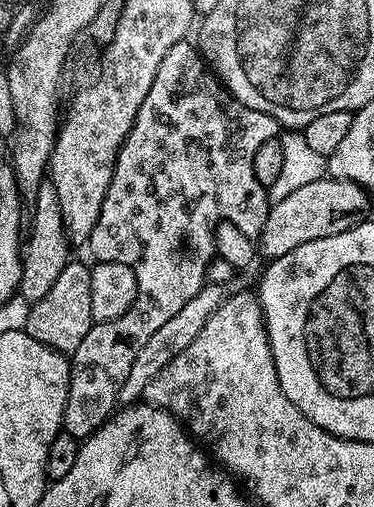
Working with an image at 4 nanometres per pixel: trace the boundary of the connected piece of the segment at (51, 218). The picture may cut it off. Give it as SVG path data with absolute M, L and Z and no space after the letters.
M49 181L40 183L37 190L33 192L35 199L35 212L29 215L29 231L31 227L31 237L26 238L25 248L22 250L23 269L21 271L21 281L19 282L18 294L27 298L28 304L41 301L49 289L57 282L57 277L61 269L72 258L72 248L65 233L65 221L61 217L61 201L57 201L57 189Z

